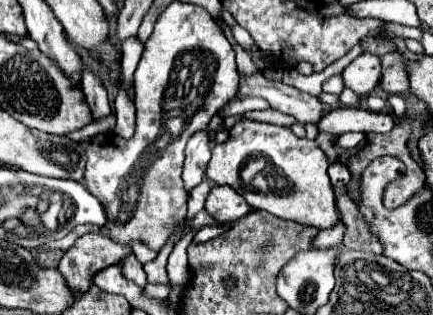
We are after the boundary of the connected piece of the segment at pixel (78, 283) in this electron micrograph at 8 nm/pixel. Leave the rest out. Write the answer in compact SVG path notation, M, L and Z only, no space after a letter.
M84 234L68 248L58 264L58 270L66 278L68 286L80 292L86 292L92 286L92 276L100 272L100 268L108 268L118 264L130 248L110 240L100 234Z

